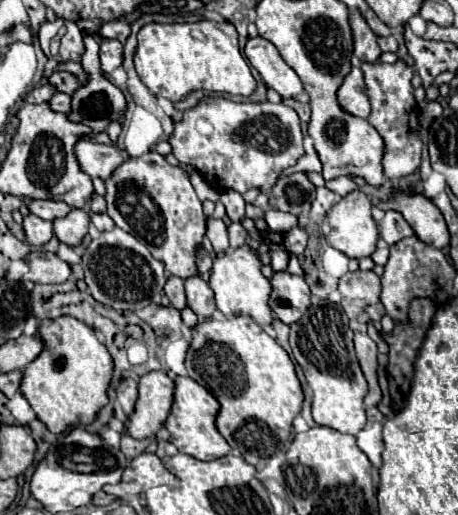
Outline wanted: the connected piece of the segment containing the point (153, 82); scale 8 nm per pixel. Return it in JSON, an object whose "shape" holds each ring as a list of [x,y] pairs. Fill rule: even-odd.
{"shape":[[[199,21],[199,23],[185,23],[185,25],[149,23],[139,31],[137,41],[139,45],[135,53],[135,69],[139,79],[147,85],[147,89],[153,95],[165,97],[173,103],[183,101],[191,91],[197,91],[197,89],[247,97],[257,87],[251,67],[239,49],[239,35],[231,23],[217,23],[217,21]]]}

